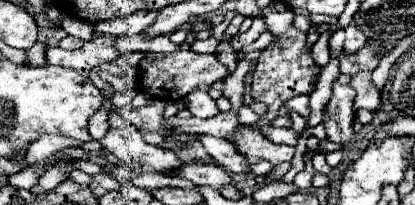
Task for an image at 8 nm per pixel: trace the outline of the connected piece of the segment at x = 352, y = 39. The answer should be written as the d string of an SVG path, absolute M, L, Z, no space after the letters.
M352 19L350 21L350 25L344 29L346 31L346 43L344 43L344 49L346 51L356 51L356 49L360 49L364 43L366 43L366 37L364 37L364 33L362 33L362 29L360 29L360 25Z

